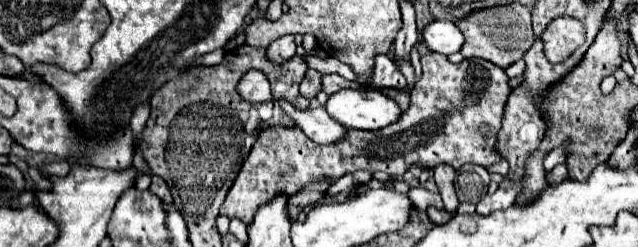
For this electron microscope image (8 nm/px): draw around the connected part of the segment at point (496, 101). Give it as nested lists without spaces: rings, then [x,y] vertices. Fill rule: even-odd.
[[[430,51],[422,57],[422,71],[422,77],[410,93],[410,107],[400,115],[396,125],[378,131],[348,129],[344,141],[338,141],[336,145],[316,145],[298,127],[274,125],[264,129],[228,191],[220,215],[250,223],[256,209],[276,197],[276,193],[292,195],[316,181],[336,183],[342,175],[362,169],[370,173],[384,171],[392,177],[400,177],[410,167],[408,155],[418,161],[440,161],[454,169],[460,169],[468,161],[474,161],[476,165],[502,161],[504,157],[496,153],[496,133],[500,131],[504,107],[512,91],[504,69],[478,57],[454,65],[446,55]],[[482,123],[492,127],[488,139],[478,131]]]

